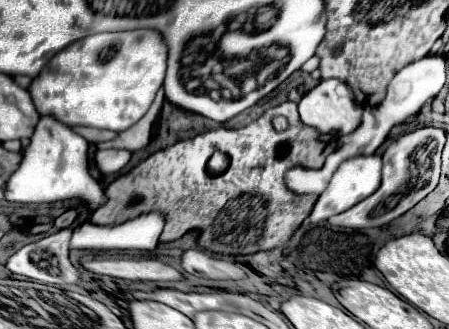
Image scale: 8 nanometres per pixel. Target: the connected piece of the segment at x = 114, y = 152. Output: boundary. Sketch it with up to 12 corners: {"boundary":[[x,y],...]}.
{"boundary":[[128,149],[96,151],[102,175],[120,171],[130,161]]}

